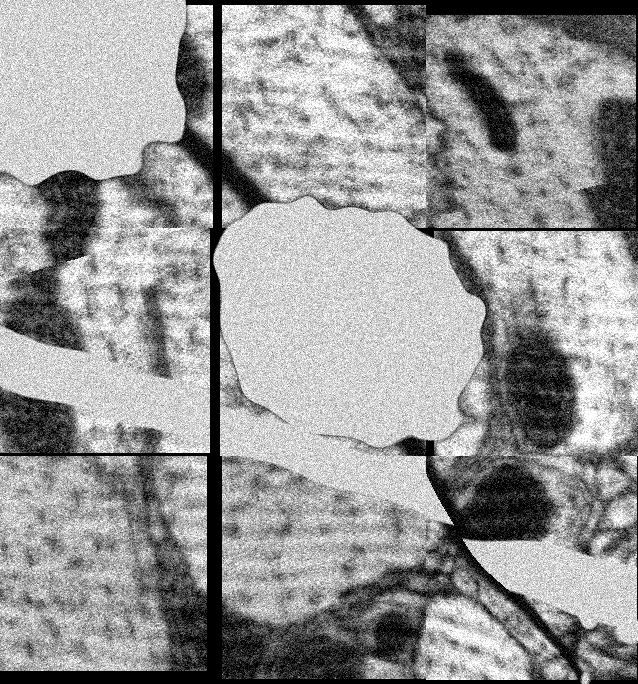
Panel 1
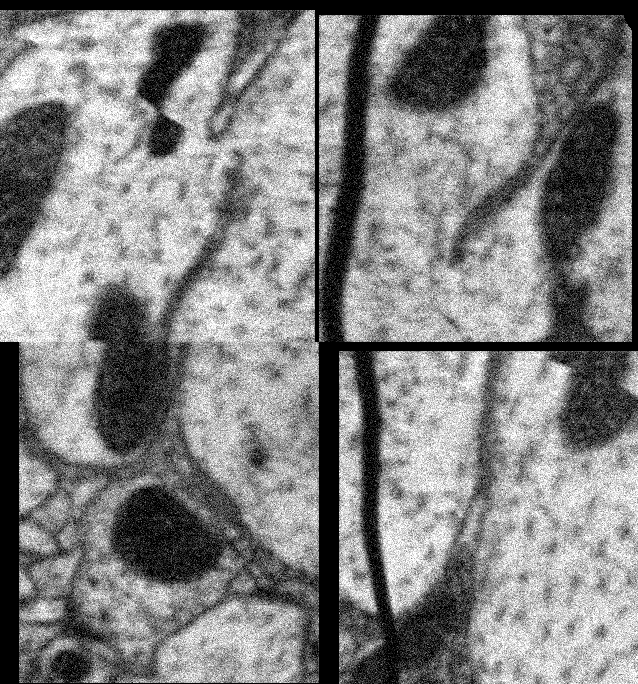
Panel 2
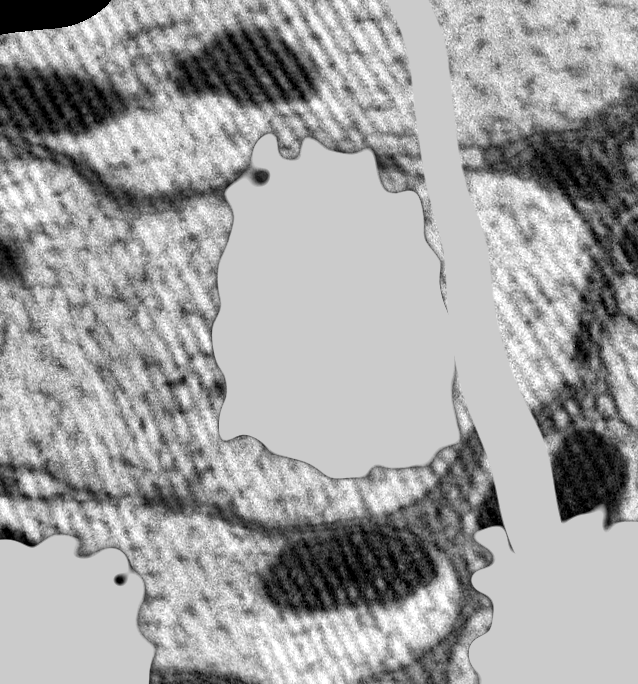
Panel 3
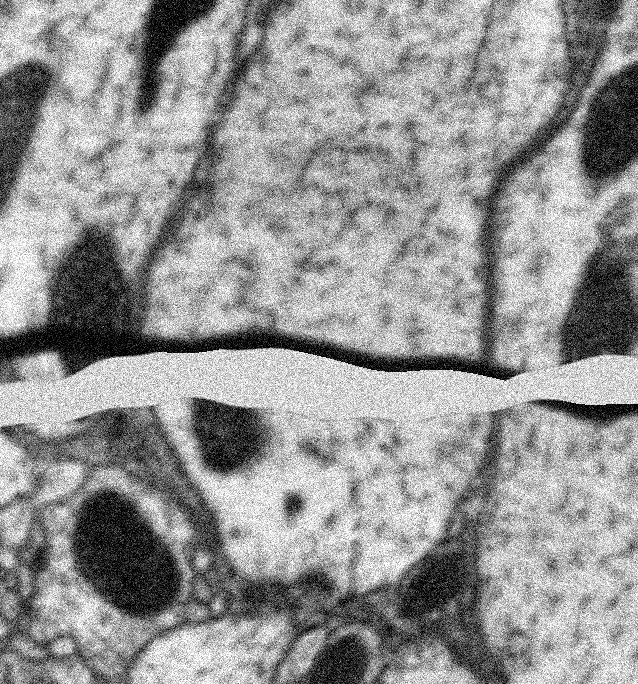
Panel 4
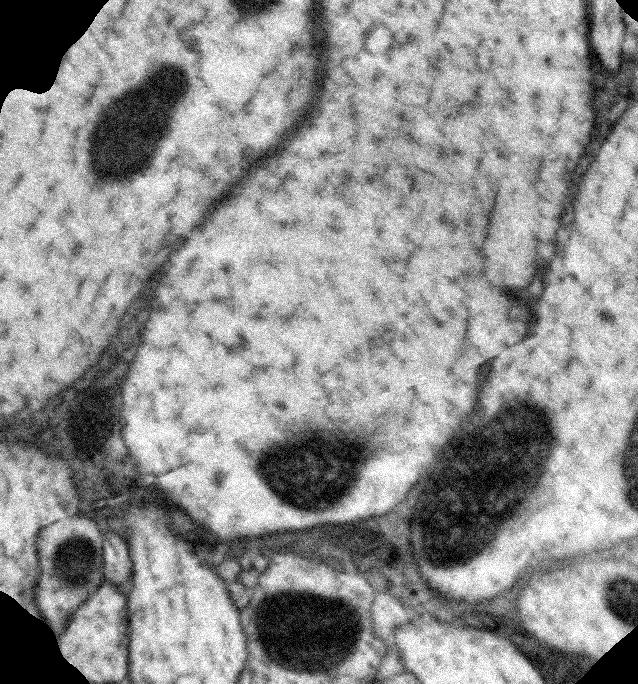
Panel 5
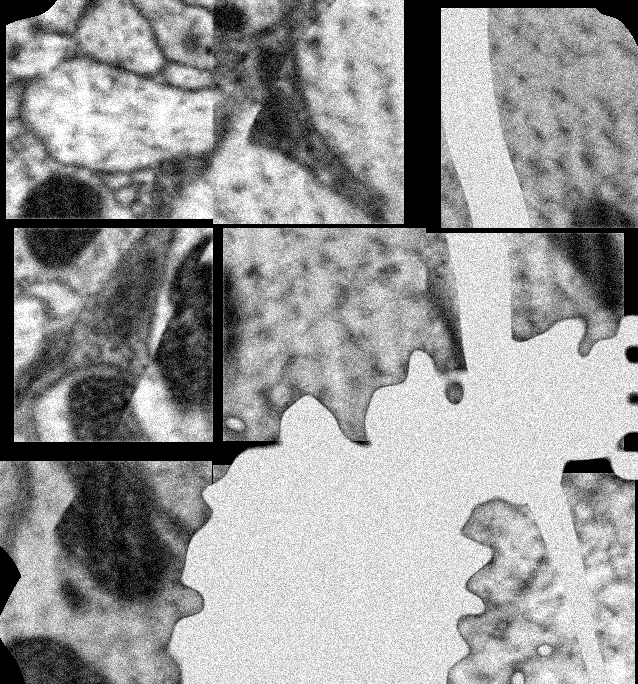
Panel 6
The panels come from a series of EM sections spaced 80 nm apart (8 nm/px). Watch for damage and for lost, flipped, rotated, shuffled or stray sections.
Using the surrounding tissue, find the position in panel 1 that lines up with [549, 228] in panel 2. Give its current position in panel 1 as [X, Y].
[85, 195]

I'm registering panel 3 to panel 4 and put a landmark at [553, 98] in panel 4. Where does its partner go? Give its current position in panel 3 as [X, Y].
[19, 173]

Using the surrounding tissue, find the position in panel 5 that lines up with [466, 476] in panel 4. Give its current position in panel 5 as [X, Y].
[150, 328]

